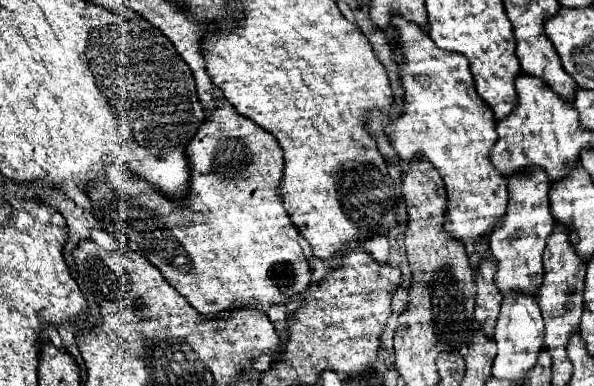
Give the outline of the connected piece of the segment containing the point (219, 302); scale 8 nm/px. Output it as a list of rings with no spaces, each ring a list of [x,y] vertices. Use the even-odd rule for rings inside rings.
[[[221,99],[217,111],[207,115],[201,133],[189,145],[189,159],[193,161],[193,181],[185,205],[169,205],[145,181],[137,181],[125,169],[111,165],[105,181],[93,193],[87,193],[101,227],[113,235],[123,233],[161,271],[169,285],[207,319],[227,311],[257,309],[263,303],[279,305],[303,295],[311,285],[311,267],[299,245],[299,231],[283,207],[281,179],[285,161],[277,139]]]

